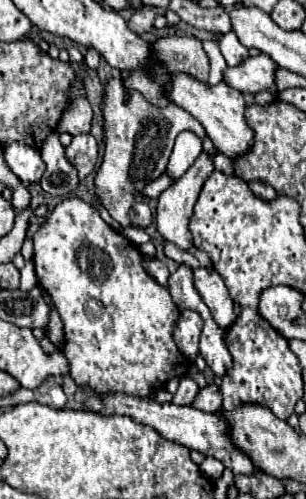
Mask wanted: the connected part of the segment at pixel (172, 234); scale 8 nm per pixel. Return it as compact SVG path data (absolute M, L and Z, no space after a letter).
M202 153L194 165L182 175L182 179L178 179L174 185L170 185L168 189L164 189L160 195L158 195L158 213L156 213L156 227L158 227L158 233L174 243L176 247L180 249L190 249L192 247L192 233L188 229L188 221L192 217L192 207L200 195L200 189L206 181L206 177L212 173L214 169L214 157L206 157L206 153Z

